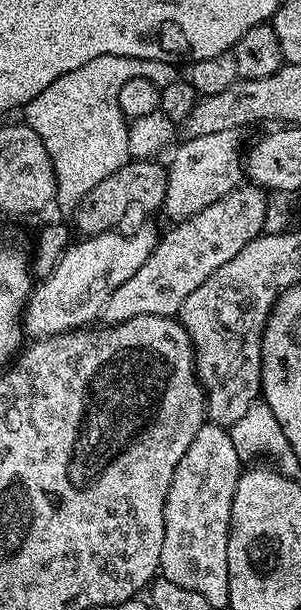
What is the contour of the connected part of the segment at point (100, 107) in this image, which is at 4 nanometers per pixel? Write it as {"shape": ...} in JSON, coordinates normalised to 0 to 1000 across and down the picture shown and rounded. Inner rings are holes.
{"shape":[[[336,92],[306,95],[306,102],[279,102],[266,115],[239,115],[199,128],[186,128],[159,141],[159,148],[133,148],[106,167],[80,174],[80,200],[120,220],[133,220],[133,230],[159,246],[173,259],[173,272],[186,285],[193,311],[186,316],[189,339],[206,339],[219,351],[243,349],[249,341],[306,311],[306,305],[332,305],[346,292],[359,292],[385,279],[399,279],[435,261],[425,246],[425,195],[399,180],[389,154],[429,130],[485,128],[512,136],[522,144],[555,144],[575,131],[595,130],[598,118],[581,107],[558,98],[468,98],[465,95],[425,95],[422,92]]]}

